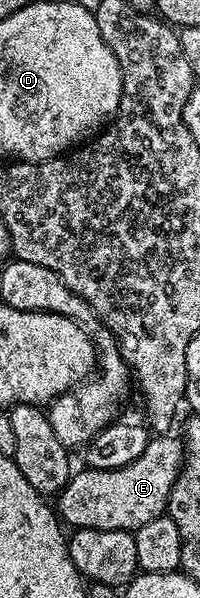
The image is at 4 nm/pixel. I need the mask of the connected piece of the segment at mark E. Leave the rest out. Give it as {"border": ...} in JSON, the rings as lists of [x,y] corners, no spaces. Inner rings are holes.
{"border":[[[155,435],[144,446],[144,454],[128,466],[100,470],[89,466],[83,472],[75,471],[62,492],[56,497],[56,511],[63,525],[71,529],[124,530],[134,532],[144,522],[166,512],[166,503],[172,486],[182,469],[184,444],[181,439]]]}

